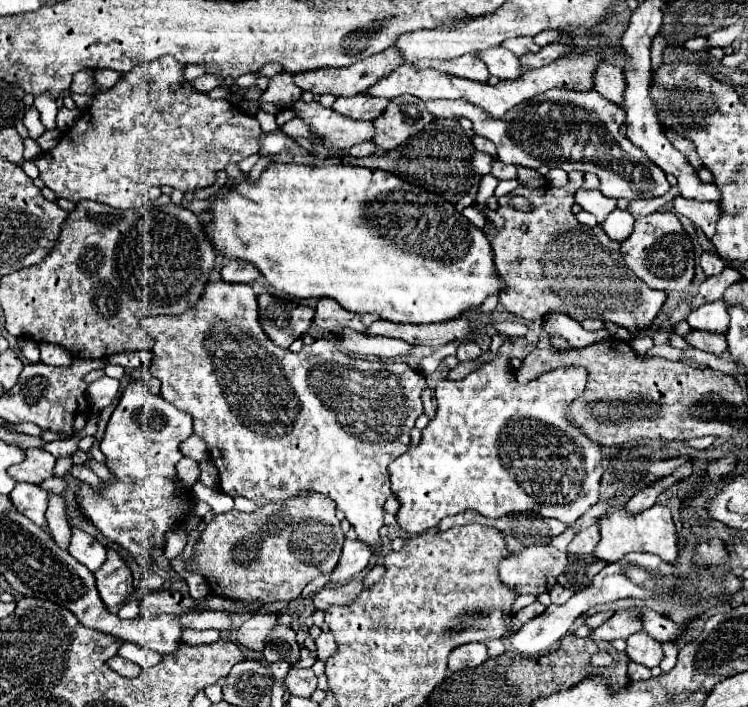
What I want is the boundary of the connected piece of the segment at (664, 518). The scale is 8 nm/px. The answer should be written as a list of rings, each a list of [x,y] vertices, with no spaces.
[[[654,504],[652,508],[628,516],[624,510],[618,510],[606,518],[600,520],[600,544],[594,550],[596,558],[602,558],[606,562],[616,562],[628,552],[650,552],[660,556],[664,562],[674,562],[678,558],[678,536],[676,536],[676,526],[672,520],[672,514],[666,506]]]

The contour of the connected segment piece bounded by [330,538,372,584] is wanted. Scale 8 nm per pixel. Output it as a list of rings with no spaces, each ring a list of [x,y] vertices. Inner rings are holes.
[[[346,538],[344,548],[342,548],[342,558],[330,574],[330,584],[348,582],[348,580],[360,576],[366,570],[368,562],[370,562],[370,556],[372,556],[372,552],[364,542]]]

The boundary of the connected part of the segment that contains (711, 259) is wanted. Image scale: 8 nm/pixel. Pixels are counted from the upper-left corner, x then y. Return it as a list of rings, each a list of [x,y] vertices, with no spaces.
[[[704,252],[702,254],[702,260],[700,260],[700,266],[702,266],[702,270],[704,270],[706,276],[716,276],[716,274],[720,274],[724,270],[726,264],[716,254]]]

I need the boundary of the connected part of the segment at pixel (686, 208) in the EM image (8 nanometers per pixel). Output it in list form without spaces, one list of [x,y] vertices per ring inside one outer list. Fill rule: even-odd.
[[[676,196],[672,202],[676,204],[678,214],[690,218],[698,228],[702,228],[706,238],[714,236],[716,222],[720,216],[720,206],[716,202],[694,202],[694,200],[686,200],[682,196]]]

